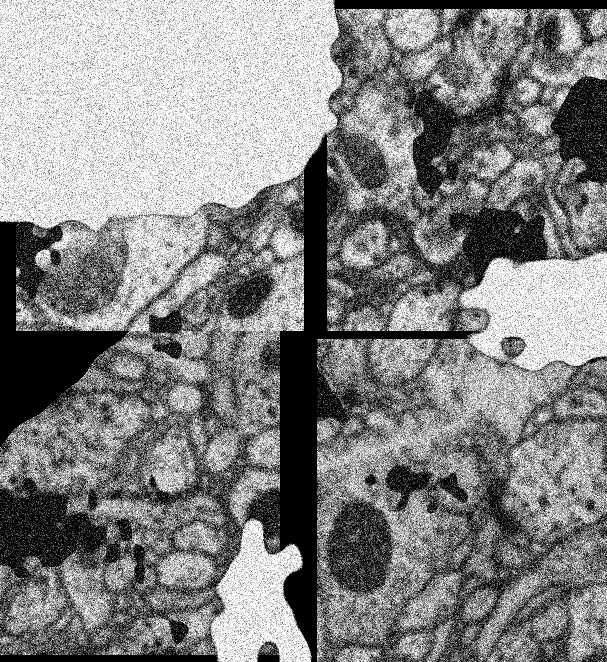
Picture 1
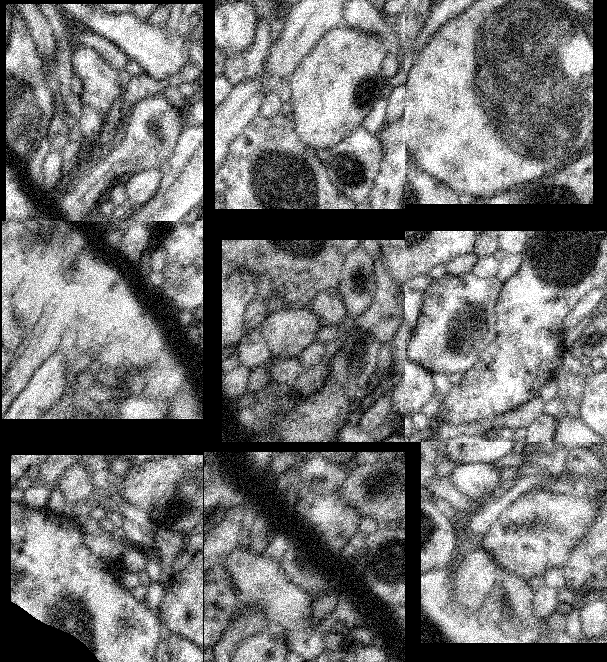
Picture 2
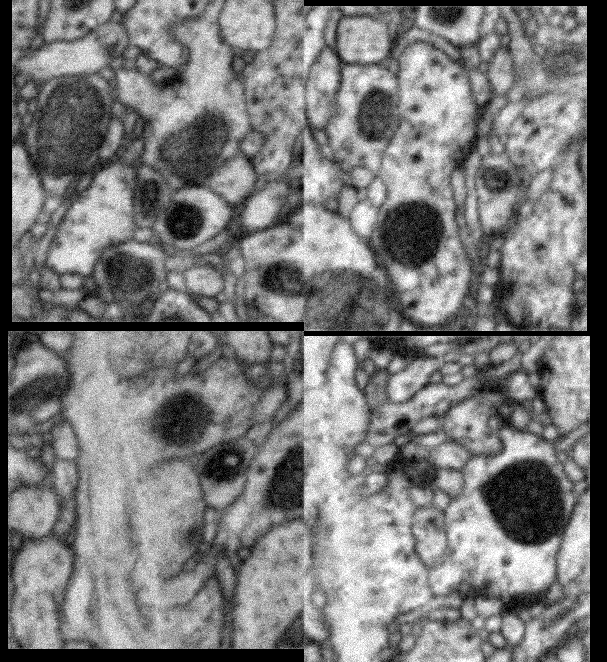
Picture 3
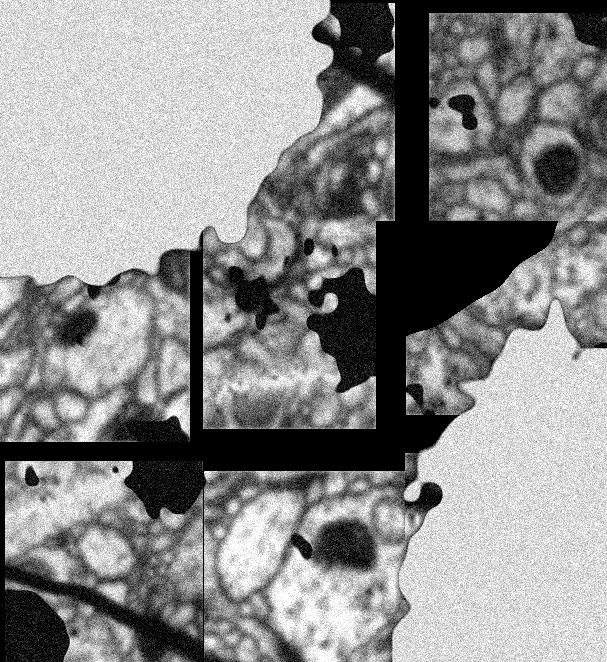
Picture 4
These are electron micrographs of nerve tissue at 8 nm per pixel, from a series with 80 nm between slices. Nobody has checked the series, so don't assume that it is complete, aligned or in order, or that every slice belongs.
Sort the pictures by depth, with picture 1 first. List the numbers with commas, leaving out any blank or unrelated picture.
1, 4, 2, 3

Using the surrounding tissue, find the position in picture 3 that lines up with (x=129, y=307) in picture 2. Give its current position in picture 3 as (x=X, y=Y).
(x=397, y=537)

